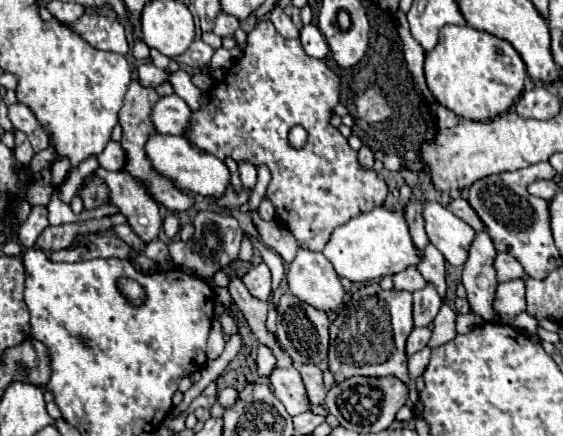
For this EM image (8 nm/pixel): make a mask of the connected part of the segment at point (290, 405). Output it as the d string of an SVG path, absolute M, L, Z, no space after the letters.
M290 367L288 371L272 371L270 377L274 395L284 403L286 411L290 415L300 415L304 411L310 411L310 399L308 399L308 391L302 383L300 373Z

